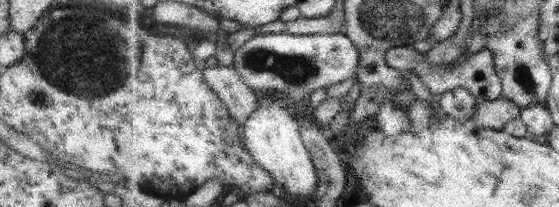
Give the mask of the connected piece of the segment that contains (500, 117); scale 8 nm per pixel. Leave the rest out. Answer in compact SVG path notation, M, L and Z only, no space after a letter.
M506 98L498 101L480 100L480 108L474 118L489 129L505 130L508 123L521 118L523 112L519 105Z

